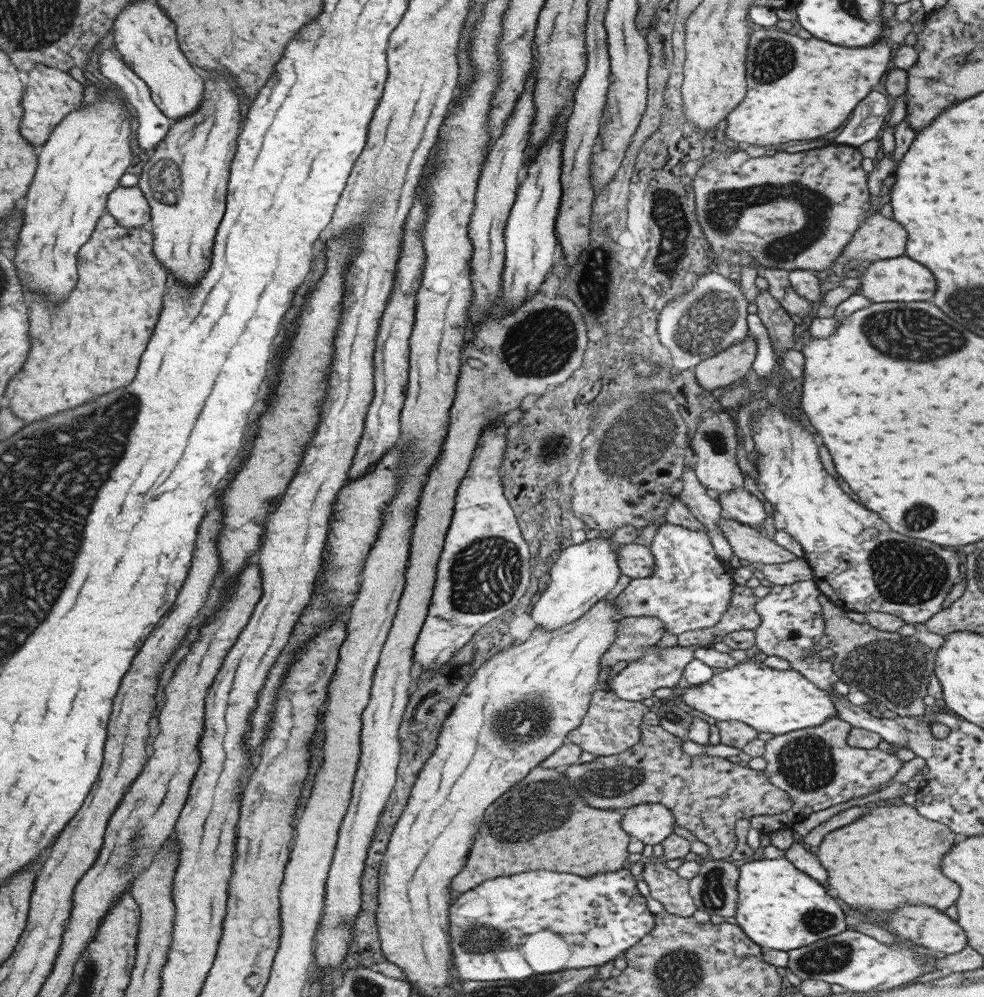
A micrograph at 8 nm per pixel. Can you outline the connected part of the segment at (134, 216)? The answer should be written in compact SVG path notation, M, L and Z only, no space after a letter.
M120 185L108 198L108 210L121 226L137 228L152 220L152 207L144 191Z

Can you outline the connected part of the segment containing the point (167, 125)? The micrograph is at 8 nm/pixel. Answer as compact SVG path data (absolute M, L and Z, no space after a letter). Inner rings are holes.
M106 49L100 52L99 60L100 72L103 77L110 79L112 83L121 88L128 102L134 107L138 116L137 140L139 147L143 152L147 150L155 150L156 146L164 140L169 134L169 129L173 128L175 121L170 119L160 108L155 104L152 98L152 90L135 74L134 70L125 62L124 58L119 58L115 54L115 49Z

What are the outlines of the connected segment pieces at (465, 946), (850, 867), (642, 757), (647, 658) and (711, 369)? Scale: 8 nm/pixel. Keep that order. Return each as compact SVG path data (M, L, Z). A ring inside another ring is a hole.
M619 869L615 872L600 872L593 878L579 878L575 874L559 874L559 872L523 872L513 876L499 876L485 880L474 886L471 890L462 892L455 900L450 902L448 908L448 941L450 956L452 956L452 968L457 972L458 978L467 978L470 981L494 981L494 980L523 980L536 974L549 974L569 968L589 968L590 966L603 966L615 958L617 954L625 952L630 946L639 942L653 928L653 917L646 907L643 897L635 887L637 879L633 878L629 869Z
M903 802L873 807L853 820L825 834L815 853L827 872L827 884L853 908L869 908L875 914L889 914L903 904L927 904L937 910L949 908L959 890L941 874L941 858L959 838L952 830L923 818ZM957 838L957 840L955 840Z
M640 724L640 739L631 748L609 757L595 757L591 762L573 763L559 772L566 782L572 784L578 798L587 806L601 810L624 809L641 803L662 804L673 815L674 824L685 828L703 842L709 849L706 858L726 860L735 850L736 836L734 824L739 819L750 816L778 815L787 812L792 805L790 796L770 783L762 771L739 766L721 757L689 756L681 751L683 739L677 738L663 730L658 724L651 726Z
M653 645L642 652L640 657L625 664L622 670L619 670L615 676L606 678L607 689L615 694L621 700L627 702L641 701L653 696L653 691L657 688L671 688L675 686L677 680L682 675L684 666L694 658L693 652L689 648L676 645L659 649Z
M747 335L713 357L698 362L693 368L697 384L705 390L712 391L743 378L752 368L755 348L757 345L754 338Z

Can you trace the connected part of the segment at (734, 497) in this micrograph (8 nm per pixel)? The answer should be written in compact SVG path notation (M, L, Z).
M742 486L728 490L726 493L719 493L716 500L720 504L724 516L759 530L758 525L765 518L763 503Z

